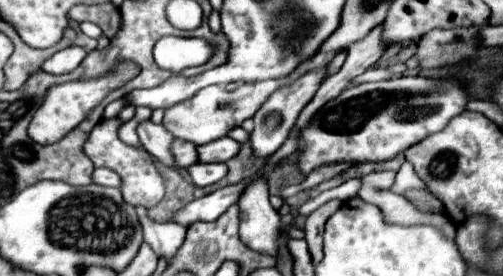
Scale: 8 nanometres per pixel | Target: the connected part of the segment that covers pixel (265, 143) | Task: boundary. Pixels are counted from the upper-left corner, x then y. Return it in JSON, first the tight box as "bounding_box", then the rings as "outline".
{"bounding_box":[250,67,326,157],"outline":[[[326,67],[322,69],[316,69],[316,71],[310,71],[306,75],[302,75],[300,79],[296,79],[292,85],[288,87],[282,87],[280,91],[274,93],[274,97],[270,97],[258,111],[258,115],[254,115],[254,131],[250,135],[250,145],[252,145],[252,155],[256,157],[270,157],[290,135],[300,111],[308,105],[308,101],[314,97],[314,93],[318,91],[320,83],[324,81],[326,77]]]}

